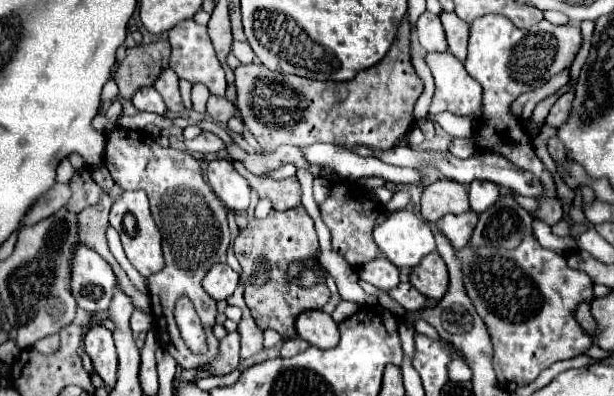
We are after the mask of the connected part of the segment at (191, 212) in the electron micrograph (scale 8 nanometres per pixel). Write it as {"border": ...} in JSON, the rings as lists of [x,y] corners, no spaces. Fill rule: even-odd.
{"border":[[[116,127],[106,135],[106,155],[104,163],[112,179],[122,189],[142,189],[146,191],[152,207],[152,217],[162,233],[164,269],[148,277],[148,291],[152,299],[154,323],[162,347],[176,359],[182,369],[198,369],[208,365],[218,353],[218,339],[212,333],[216,323],[216,301],[208,297],[202,289],[202,279],[214,263],[226,259],[228,249],[228,221],[224,203],[212,193],[210,185],[202,177],[200,161],[188,151],[178,151],[174,147],[160,147],[146,131],[132,131]],[[180,297],[190,297],[202,319],[204,331],[208,335],[208,353],[194,355],[184,347],[180,331],[174,321],[174,303]]]}

